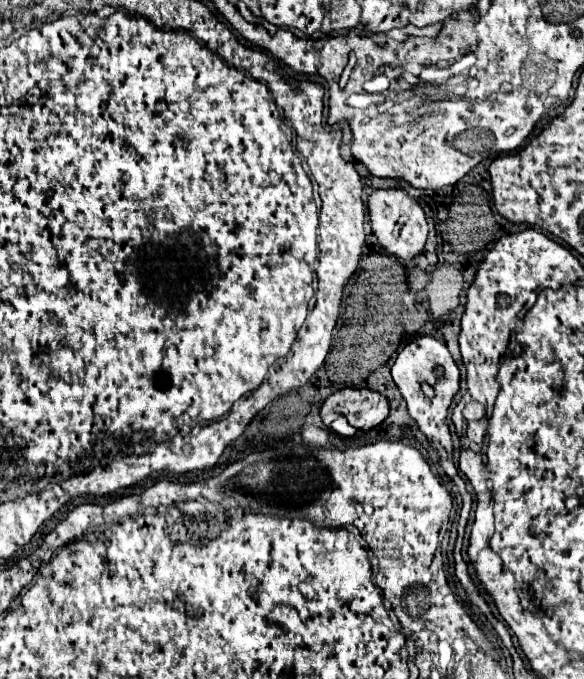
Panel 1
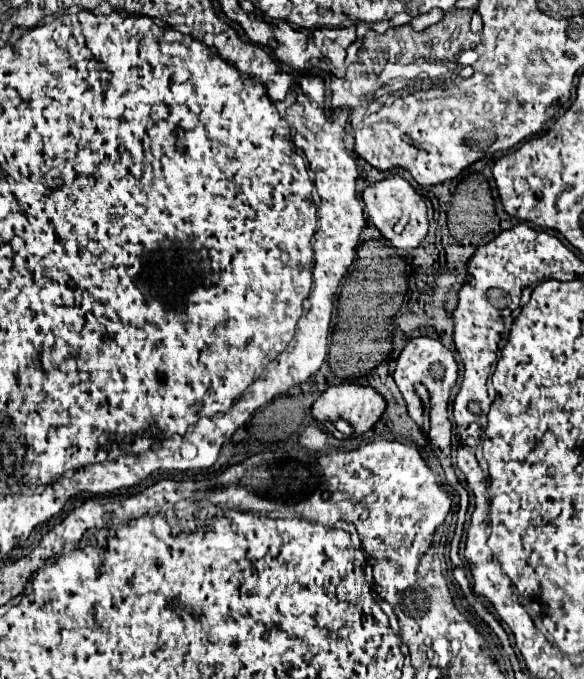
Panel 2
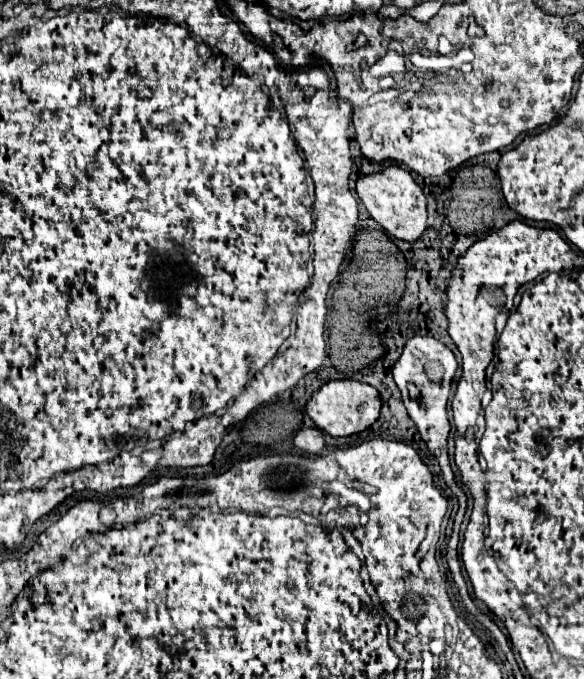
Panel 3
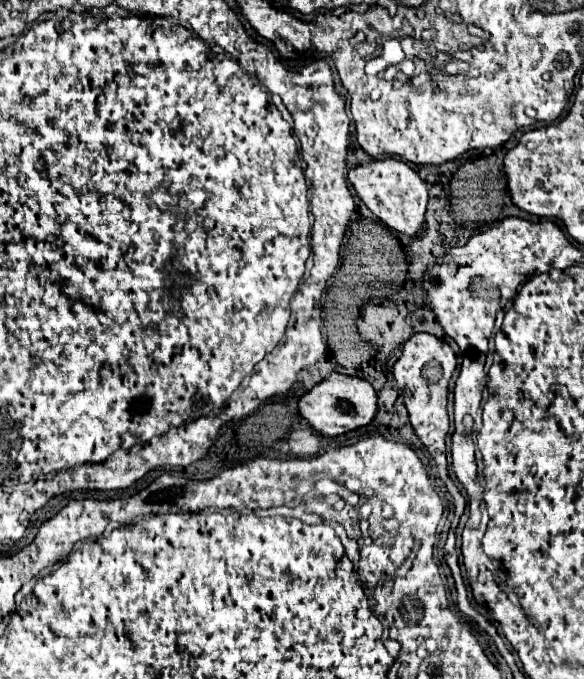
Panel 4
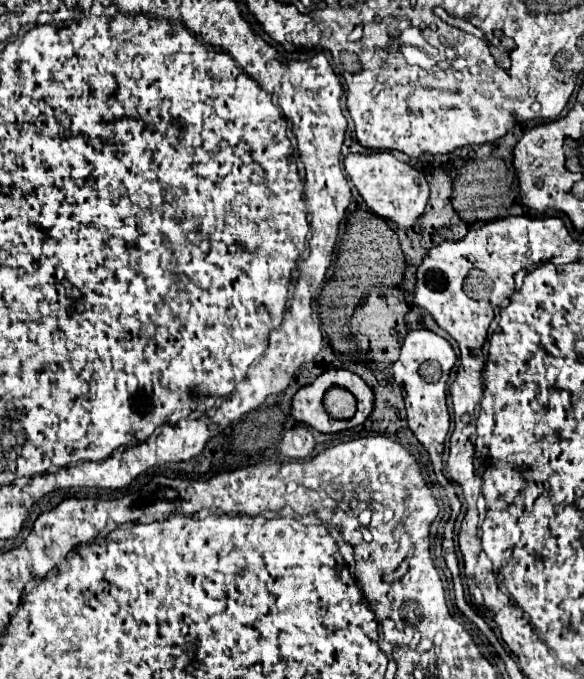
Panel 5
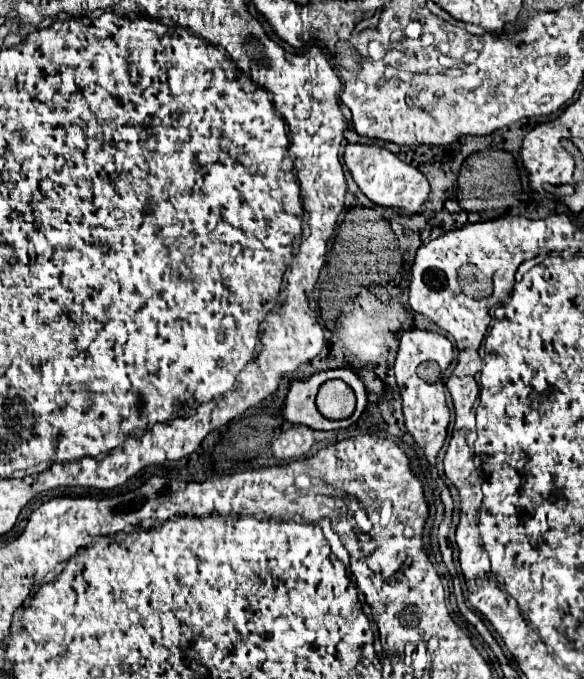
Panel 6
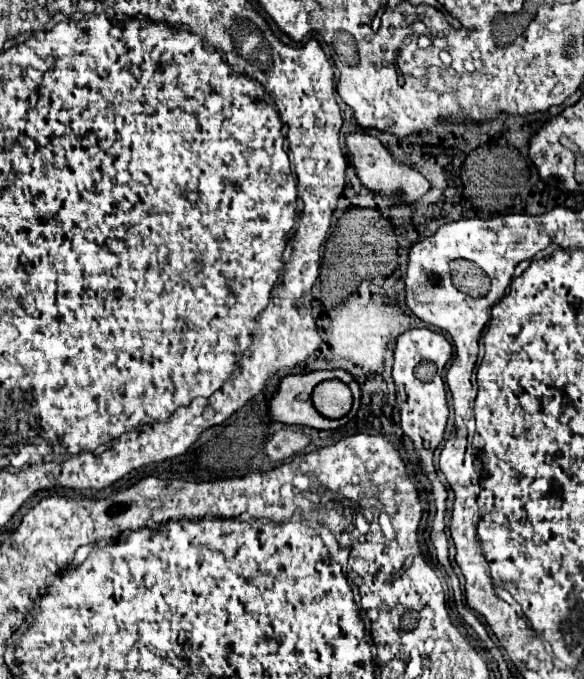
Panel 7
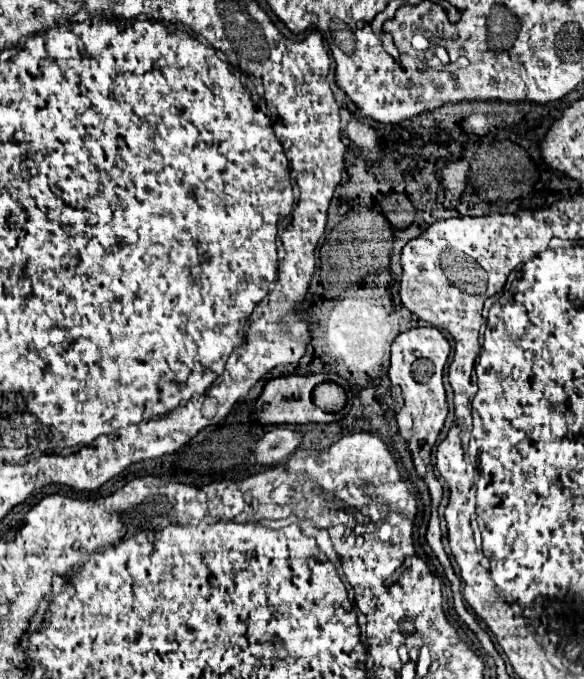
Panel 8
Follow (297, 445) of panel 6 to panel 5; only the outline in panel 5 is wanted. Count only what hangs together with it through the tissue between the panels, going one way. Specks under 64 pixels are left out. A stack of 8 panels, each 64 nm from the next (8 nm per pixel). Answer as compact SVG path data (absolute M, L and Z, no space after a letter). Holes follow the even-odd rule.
M298 426L298 428L290 428L284 432L278 452L288 458L306 458L312 454L314 446L316 442L314 442L312 432L304 426Z

